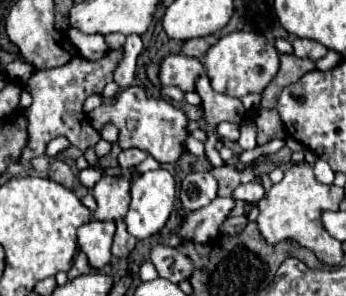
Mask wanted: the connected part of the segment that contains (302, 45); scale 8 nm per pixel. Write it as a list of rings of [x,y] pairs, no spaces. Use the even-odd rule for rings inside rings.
[[[293,39],[293,49],[295,49],[297,57],[311,59],[311,61],[317,61],[327,55],[327,47],[323,47],[317,41],[311,41],[311,39]]]

